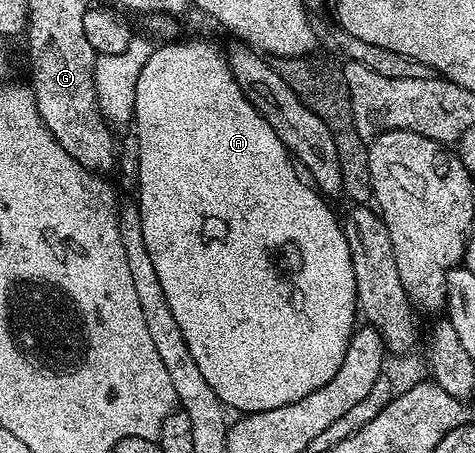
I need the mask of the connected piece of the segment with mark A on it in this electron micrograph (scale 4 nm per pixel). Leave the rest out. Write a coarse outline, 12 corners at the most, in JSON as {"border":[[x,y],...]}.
{"border":[[202,39],[136,81],[144,245],[238,413],[328,385],[339,216]]}

